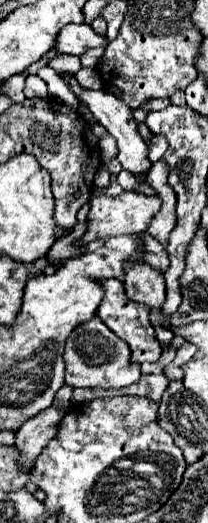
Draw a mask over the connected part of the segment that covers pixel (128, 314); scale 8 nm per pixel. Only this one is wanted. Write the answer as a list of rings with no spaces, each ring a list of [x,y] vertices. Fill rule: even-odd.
[[[113,278],[103,280],[101,282],[105,288],[105,300],[101,302],[101,308],[97,310],[97,316],[107,324],[109,330],[113,330],[121,340],[125,340],[131,348],[131,362],[143,364],[143,362],[157,362],[159,354],[161,354],[161,344],[155,338],[155,330],[149,322],[149,308],[145,308],[143,304],[133,304],[127,296],[125,296],[125,288],[123,282],[117,282]]]

